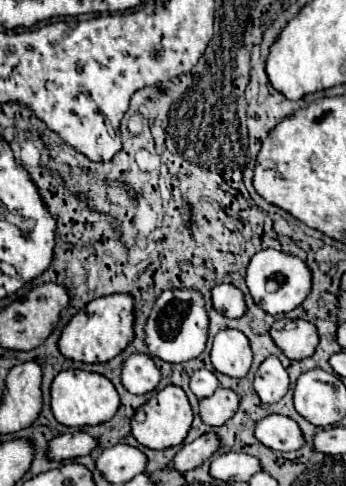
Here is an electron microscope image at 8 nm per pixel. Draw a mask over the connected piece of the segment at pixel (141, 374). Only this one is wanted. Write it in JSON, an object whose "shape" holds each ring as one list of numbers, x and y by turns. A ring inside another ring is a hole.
{"shape":[[132,354,122,362,122,384,130,394,148,394,160,382,154,360,146,354]]}

